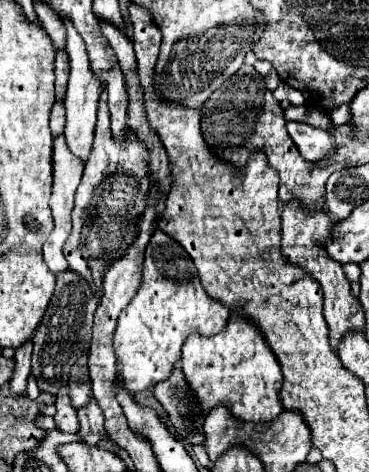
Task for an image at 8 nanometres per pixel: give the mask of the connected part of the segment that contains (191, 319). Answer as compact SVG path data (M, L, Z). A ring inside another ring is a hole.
M154 230L144 258L142 282L136 296L122 310L114 332L114 352L124 388L138 394L166 380L180 358L180 348L190 334L214 336L228 324L230 310L212 300L196 274L196 268L184 248L162 230Z

